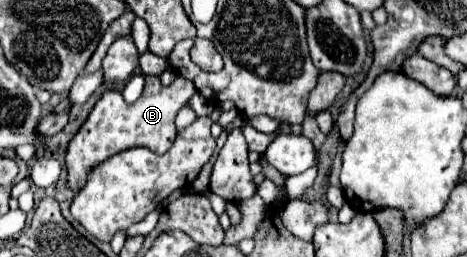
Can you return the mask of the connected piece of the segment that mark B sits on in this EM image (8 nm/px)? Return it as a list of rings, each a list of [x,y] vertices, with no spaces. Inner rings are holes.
[[[146,76],[144,92],[134,104],[126,104],[122,92],[106,90],[92,108],[92,112],[88,114],[88,120],[80,126],[80,130],[74,134],[74,138],[66,148],[66,158],[64,158],[68,168],[66,186],[74,192],[82,190],[94,166],[130,148],[148,148],[156,154],[166,154],[172,142],[176,140],[174,118],[194,92],[196,92],[194,84],[180,76],[176,76],[176,80],[168,88],[160,84],[158,76]]]

